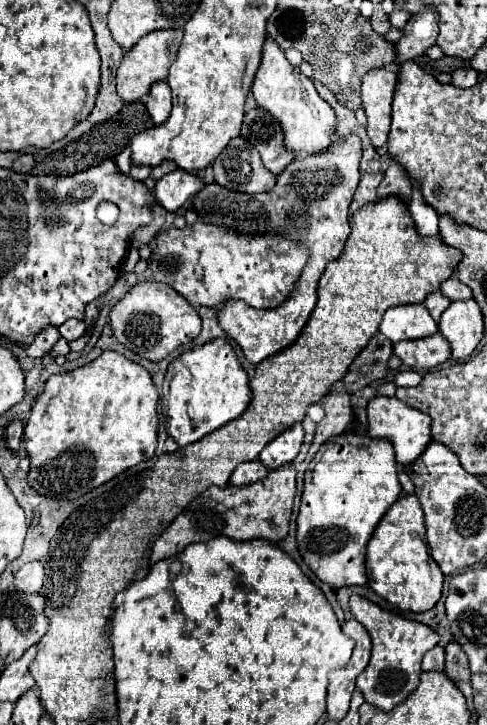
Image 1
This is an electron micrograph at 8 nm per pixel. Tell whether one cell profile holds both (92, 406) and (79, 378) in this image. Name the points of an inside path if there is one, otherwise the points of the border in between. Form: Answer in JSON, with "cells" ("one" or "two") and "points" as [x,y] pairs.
{"cells":"one","points":[[83,394]]}

